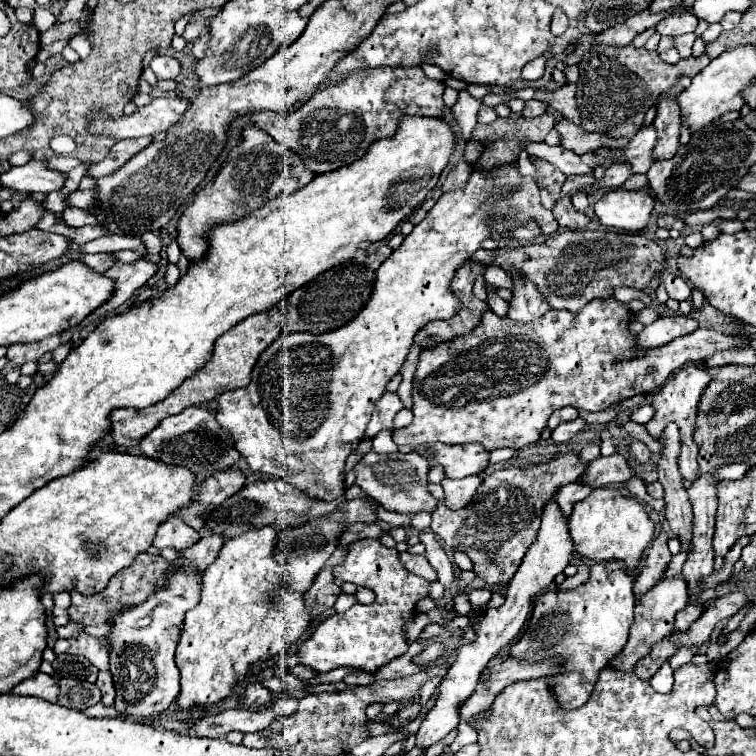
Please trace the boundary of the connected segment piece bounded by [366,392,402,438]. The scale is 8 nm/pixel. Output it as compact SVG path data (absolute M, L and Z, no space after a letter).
M384 392L382 398L376 402L372 420L370 420L368 428L366 428L366 438L376 436L380 430L392 428L392 420L394 420L394 416L396 416L400 410L402 410L400 396L398 396L396 392Z

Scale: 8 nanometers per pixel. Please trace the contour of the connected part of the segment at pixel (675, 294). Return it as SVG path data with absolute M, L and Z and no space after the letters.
M666 274L666 276L662 278L662 282L664 282L666 292L668 292L670 298L674 298L674 300L678 300L678 302L690 298L690 292L692 292L692 290L690 290L688 282L686 282L682 276L678 276L678 274Z

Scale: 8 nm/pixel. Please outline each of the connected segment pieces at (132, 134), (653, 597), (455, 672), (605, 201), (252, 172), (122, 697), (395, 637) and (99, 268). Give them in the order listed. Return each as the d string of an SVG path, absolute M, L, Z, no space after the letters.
M154 98L150 104L136 108L132 116L122 116L120 120L106 118L106 114L96 114L88 124L88 130L94 134L110 134L118 140L154 136L174 126L188 108L188 98Z
M684 576L672 578L672 580L664 580L658 582L650 592L646 592L646 598L642 598L636 606L634 606L634 622L630 626L630 636L628 636L628 644L624 646L622 654L618 656L618 660L612 662L612 670L618 672L632 672L634 666L646 658L646 654L650 654L652 646L660 640L664 640L672 628L674 628L674 616L678 610L682 610L688 604L688 592L686 592L686 580Z
M552 502L544 508L542 514L542 526L538 532L536 542L530 546L530 550L526 552L518 572L514 574L508 590L506 590L506 602L496 608L496 610L488 610L480 622L472 622L472 630L476 632L476 640L472 644L464 644L458 648L456 654L456 662L448 668L446 678L440 682L440 696L436 700L436 706L426 714L426 718L422 720L420 730L416 732L416 746L420 750L426 750L428 746L440 742L448 732L452 732L460 718L458 718L458 702L466 700L472 692L474 686L480 678L480 672L486 668L486 664L508 644L512 644L512 640L520 634L522 626L526 624L526 618L530 614L530 604L532 600L544 592L552 582L554 576L564 572L564 568L570 564L570 556L572 556L572 546L570 546L570 534L568 534L568 524L562 516L562 512L558 510L558 504Z
M608 190L598 196L594 212L604 226L638 232L648 224L654 210L654 198L646 190Z
M246 128L242 142L230 152L228 162L224 164L224 168L220 168L214 182L204 186L204 190L196 194L194 202L180 218L176 240L182 256L186 256L190 262L200 260L208 250L210 228L226 222L238 222L250 212L258 210L258 206L264 206L268 200L306 186L314 176L316 174L306 168L304 160L296 152L290 152L284 144L280 144L260 128Z
M212 534L182 550L180 558L174 562L178 566L168 572L170 578L162 590L138 606L122 608L110 618L112 632L106 634L106 644L110 646L110 674L116 688L114 708L130 720L134 720L134 716L158 716L178 696L180 674L174 662L174 650L180 638L184 614L200 602L202 572L216 560L222 544L224 540Z
M374 538L358 540L346 546L346 558L342 564L334 566L334 576L344 582L354 582L374 590L376 600L370 606L354 604L344 614L328 616L300 646L300 662L316 672L330 672L340 666L376 672L380 666L406 654L408 644L402 636L402 626L416 616L416 602L428 596L430 582L410 574L402 566L396 548L386 548Z
M98 252L98 254L86 254L84 258L82 258L82 262L84 264L88 264L92 270L96 270L96 272L106 272L110 266L114 266L114 256L110 254L110 252Z

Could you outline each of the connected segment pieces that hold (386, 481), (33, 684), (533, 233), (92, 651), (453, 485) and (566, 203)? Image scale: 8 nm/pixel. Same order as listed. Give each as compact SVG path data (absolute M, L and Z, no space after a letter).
M368 452L354 468L356 484L366 492L366 496L380 502L386 510L398 514L416 514L416 512L434 512L438 502L428 492L428 470L430 464L420 454L376 454Z
M38 672L30 678L26 678L26 682L20 682L18 686L14 686L12 694L18 696L34 696L34 698L42 698L46 702L58 702L58 682L52 680L52 676Z
M534 222L526 224L526 226L522 226L522 228L514 230L514 232L510 232L510 238L514 242L518 242L518 244L528 244L528 242L532 242L538 236L540 236L540 230L538 230L538 226L534 226Z
M78 634L76 638L68 640L56 640L54 654L70 654L70 656L84 656L94 664L98 670L108 670L108 658L106 658L106 646L102 638L94 638L88 634Z
M466 476L466 478L460 478L460 480L444 478L442 488L444 488L446 506L454 511L465 507L470 502L470 498L474 496L480 482L482 482L480 476Z
M562 198L562 200L556 202L554 218L558 220L558 224L560 224L562 230L564 230L564 228L568 228L568 230L580 230L580 228L584 228L584 226L590 222L590 218L588 218L586 214L580 214L580 212L572 206L570 198Z

